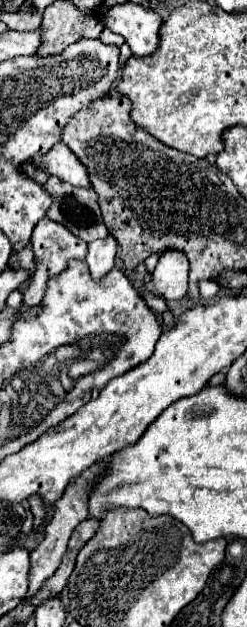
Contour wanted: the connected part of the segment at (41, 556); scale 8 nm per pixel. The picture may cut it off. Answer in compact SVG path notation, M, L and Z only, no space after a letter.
M97 464L97 466L91 466L89 470L85 470L85 474L81 474L77 480L73 480L63 498L55 502L55 514L53 514L53 520L49 522L49 526L45 528L45 538L43 542L31 552L31 568L29 568L29 590L25 594L25 598L33 598L33 594L37 594L37 590L41 590L41 586L45 584L45 580L57 570L57 566L61 564L61 558L67 550L67 542L69 542L69 536L73 532L73 528L85 520L85 514L87 514L87 500L89 500L89 492L91 492L91 486L95 482L95 478L101 474L101 466L105 464Z

